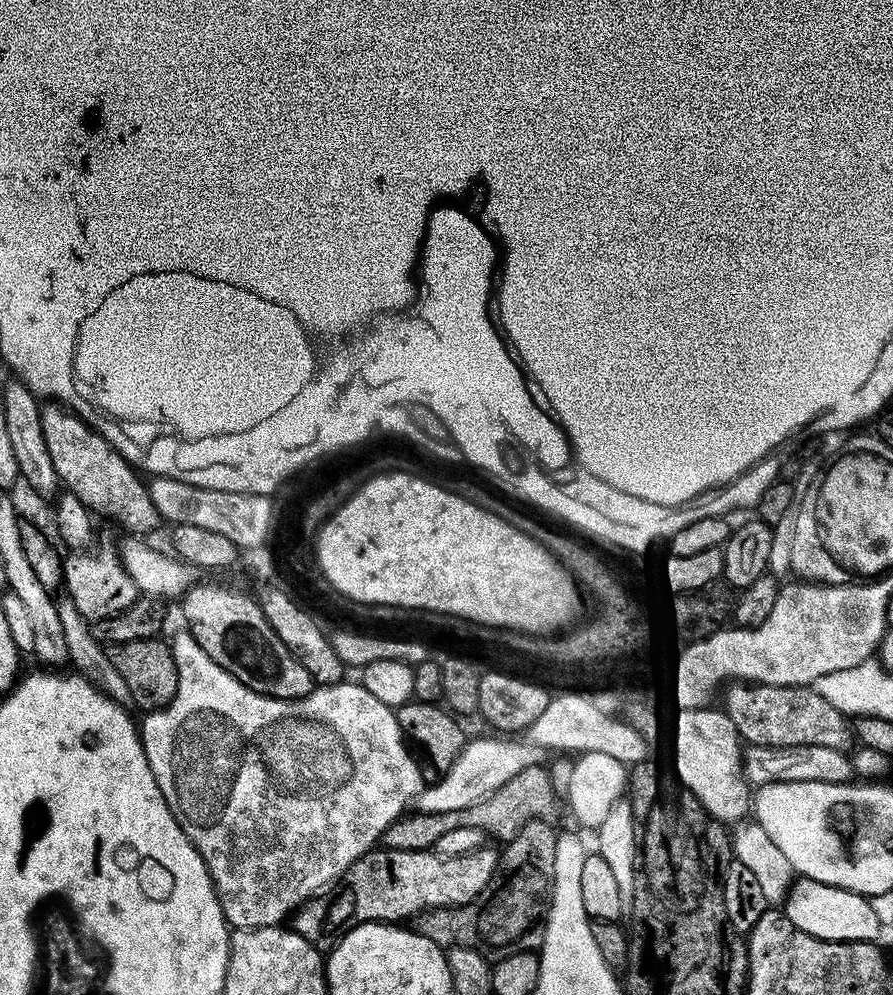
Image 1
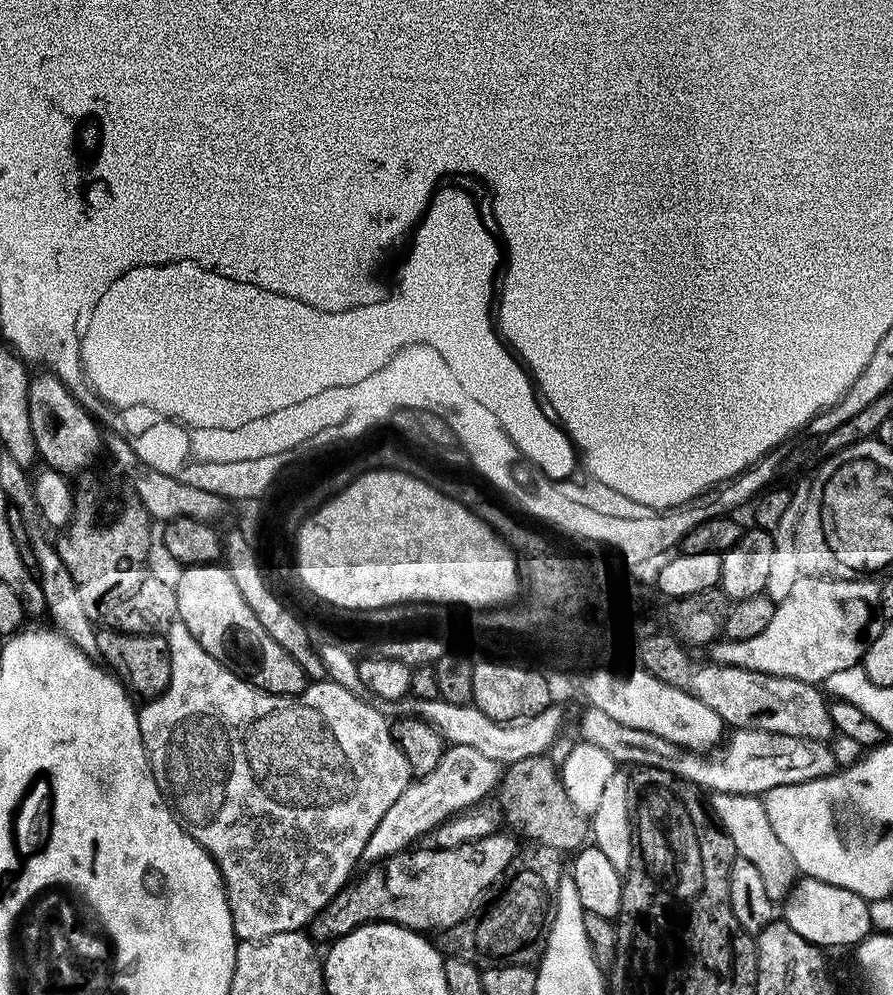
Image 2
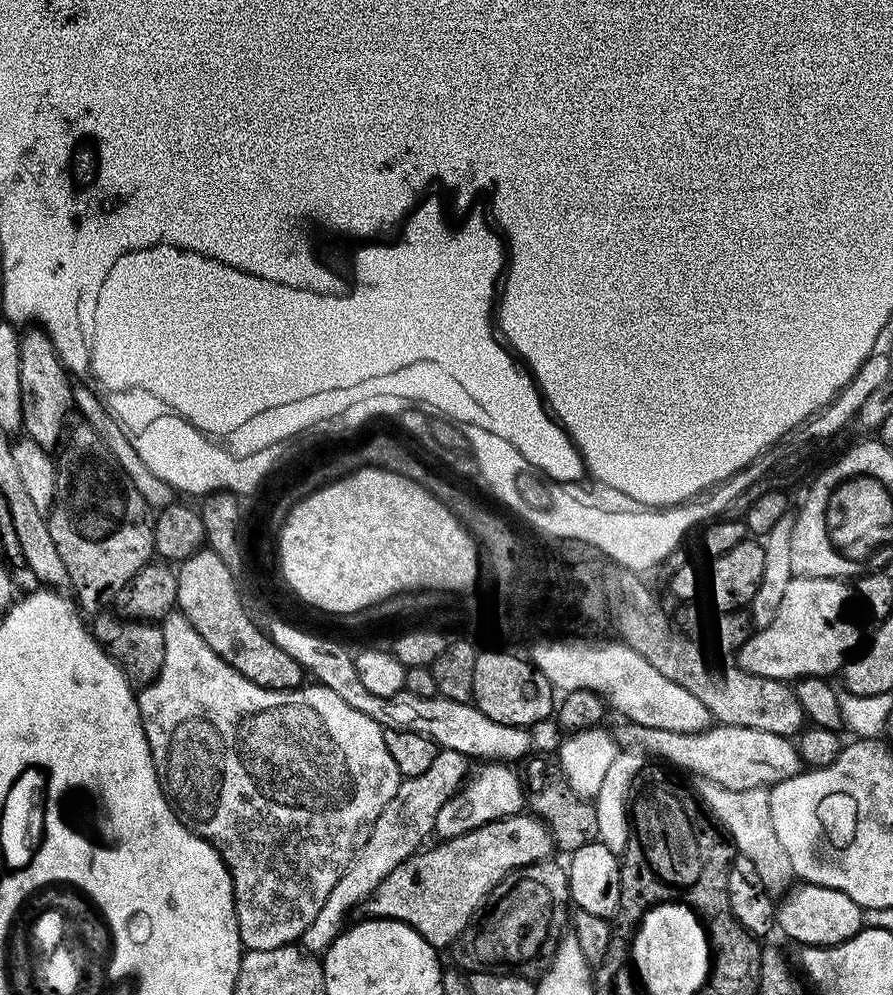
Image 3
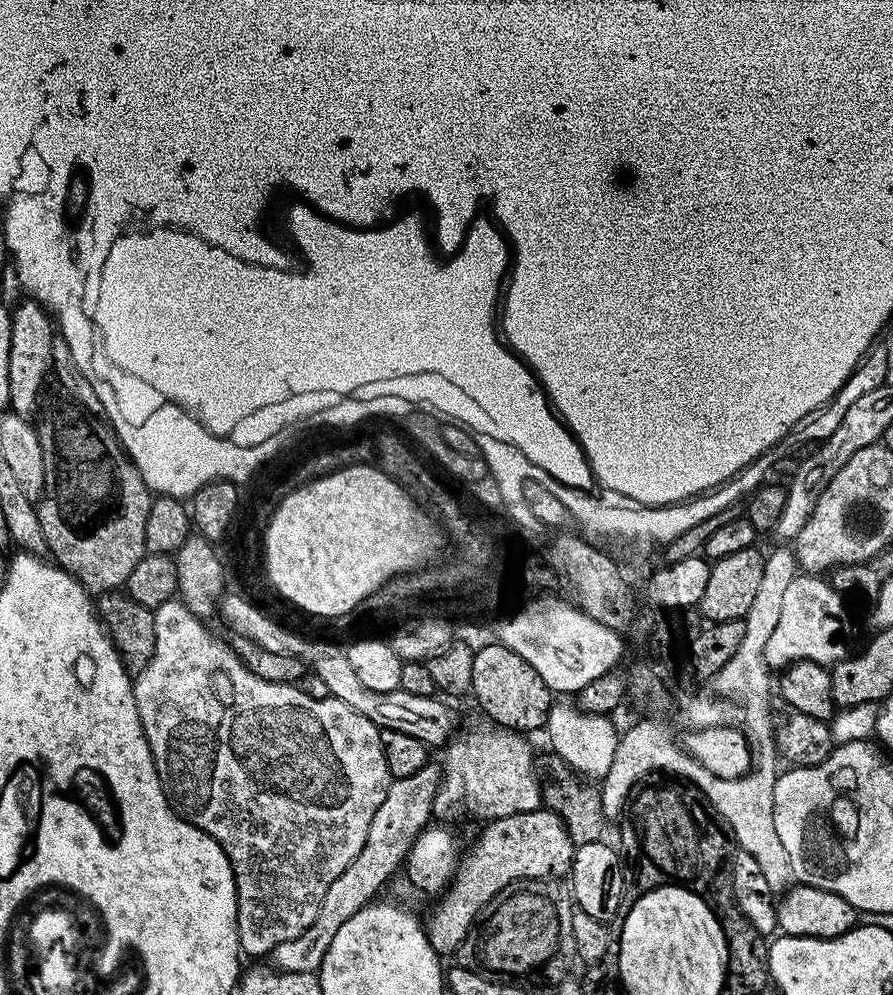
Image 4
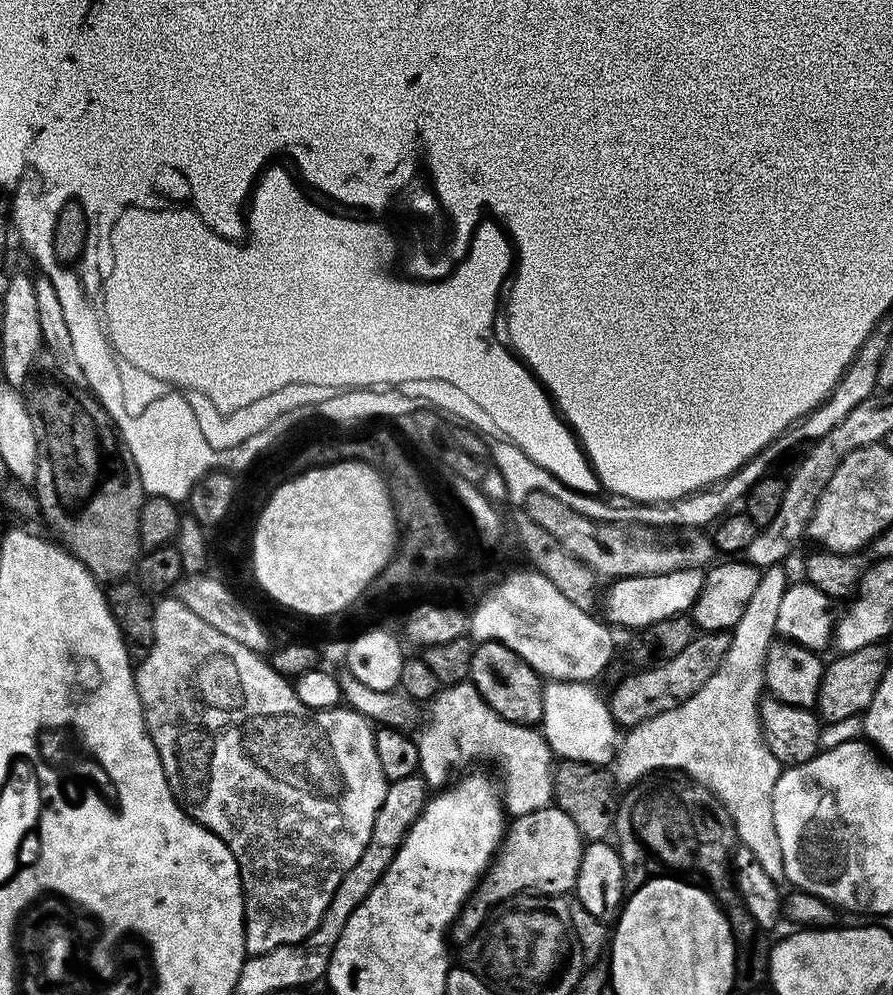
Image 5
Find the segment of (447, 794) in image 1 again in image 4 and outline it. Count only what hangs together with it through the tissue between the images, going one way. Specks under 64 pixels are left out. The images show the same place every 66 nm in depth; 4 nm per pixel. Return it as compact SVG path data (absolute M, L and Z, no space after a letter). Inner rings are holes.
M429 762L424 764L422 770L418 770L416 774L392 781L387 788L385 801L378 806L378 811L370 822L369 833L362 850L326 890L326 897L322 900L317 918L298 938L282 942L282 946L278 946L270 953L271 963L277 969L292 973L319 971L321 960L329 950L330 943L334 942L339 927L377 897L375 895L390 876L399 866L401 869L417 837L429 825L431 821L429 818L433 815L433 800L440 788L441 775L441 765Z

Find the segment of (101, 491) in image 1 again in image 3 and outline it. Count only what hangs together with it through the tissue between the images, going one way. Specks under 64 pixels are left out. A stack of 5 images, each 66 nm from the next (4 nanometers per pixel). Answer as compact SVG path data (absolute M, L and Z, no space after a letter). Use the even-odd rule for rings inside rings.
M39 326L29 327L21 335L20 362L23 431L27 439L38 442L38 446L49 450L55 449L55 444L57 443L57 447L61 443L66 432L64 419L68 416L68 408L70 410L73 407L73 383L70 381L69 373L54 350L54 342Z

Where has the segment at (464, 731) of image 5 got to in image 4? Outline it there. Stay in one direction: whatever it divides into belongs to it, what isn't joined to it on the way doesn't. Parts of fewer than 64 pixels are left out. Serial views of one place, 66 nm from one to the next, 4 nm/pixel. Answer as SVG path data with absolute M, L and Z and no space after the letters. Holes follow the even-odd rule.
M483 723L465 732L457 731L443 749L440 788L432 806L437 817L473 812L489 821L541 807L540 780L538 772L536 776L536 764L532 761L532 748L524 741L527 739L519 732Z

